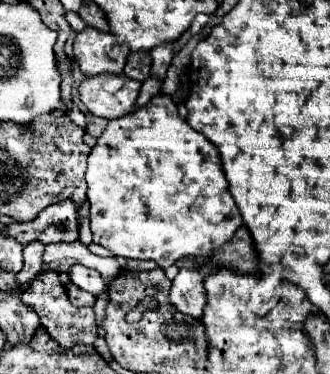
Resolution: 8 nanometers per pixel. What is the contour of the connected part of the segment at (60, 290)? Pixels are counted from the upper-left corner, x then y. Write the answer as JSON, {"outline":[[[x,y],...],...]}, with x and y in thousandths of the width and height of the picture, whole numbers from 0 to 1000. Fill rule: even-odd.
{"outline":[[[136,722],[124,727],[106,749],[94,749],[88,770],[70,775],[64,802],[82,818],[100,818],[100,829],[118,840],[124,850],[124,872],[185,920],[185,925],[209,925],[209,920],[282,920],[294,909],[294,856],[288,856],[288,829],[282,818],[258,818],[258,824],[233,824],[209,807],[203,797],[203,775],[179,749],[179,727],[167,722]]]}

